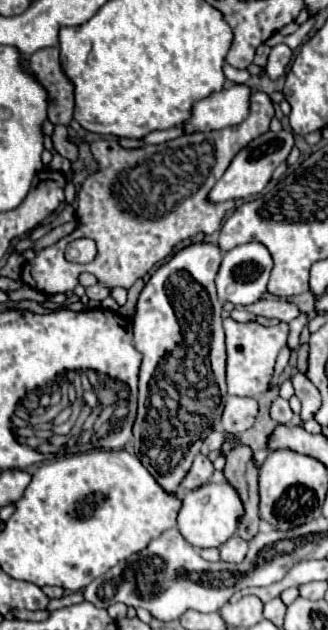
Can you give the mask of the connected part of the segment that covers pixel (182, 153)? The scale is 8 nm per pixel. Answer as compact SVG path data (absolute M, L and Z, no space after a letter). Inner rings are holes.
M253 93L249 117L235 127L181 135L161 145L145 145L137 149L125 149L115 139L93 141L91 153L97 161L97 171L83 181L83 187L77 193L75 215L79 227L55 245L37 251L35 259L27 261L23 267L23 283L47 295L69 293L77 287L79 275L89 271L97 277L101 289L129 289L155 263L163 261L179 241L197 233L209 235L217 231L223 215L235 207L235 201L213 203L207 195L223 177L233 157L255 137L269 131L273 113L269 97L265 93ZM77 237L95 239L97 257L91 263L75 265L65 261L65 245ZM29 273L33 283L29 283Z

